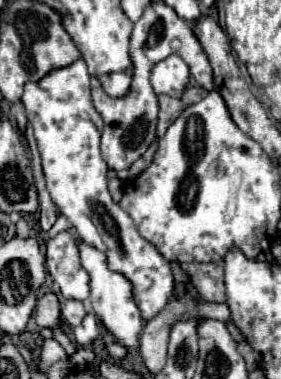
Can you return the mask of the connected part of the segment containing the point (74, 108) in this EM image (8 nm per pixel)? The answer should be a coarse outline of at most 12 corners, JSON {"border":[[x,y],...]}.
{"border":[[80,58],[22,104],[52,202],[132,282],[142,318],[170,262],[110,198],[104,122]]}

